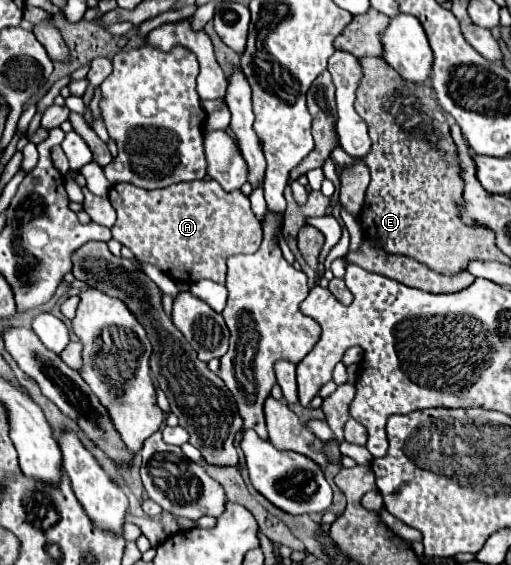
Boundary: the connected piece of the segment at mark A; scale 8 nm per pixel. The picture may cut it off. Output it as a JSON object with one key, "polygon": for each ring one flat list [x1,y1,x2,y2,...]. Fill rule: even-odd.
{"polygon":[[215,180,179,182,161,190,143,190,133,184,115,184,109,192,109,200,117,212,117,222,111,228,113,238,125,244,141,262,157,266,169,278,187,286,203,278,223,284,227,274,227,258,235,254,251,254,261,246,261,222,253,214,249,198,241,190,225,192]]}

